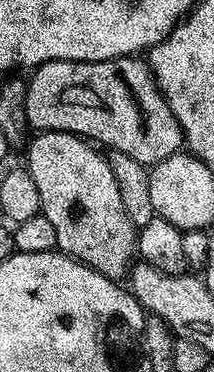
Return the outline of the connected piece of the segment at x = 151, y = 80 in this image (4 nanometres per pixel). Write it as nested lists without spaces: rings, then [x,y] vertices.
[[[132,54],[129,56],[118,56],[112,60],[50,60],[38,65],[30,73],[27,80],[28,125],[39,132],[72,132],[75,136],[81,136],[84,140],[94,142],[96,145],[104,146],[103,144],[108,144],[108,149],[120,152],[121,154],[129,154],[129,158],[133,158],[145,166],[154,166],[161,163],[165,158],[176,155],[184,147],[183,131],[173,114],[173,110],[169,110],[169,102],[163,97],[161,90],[157,86],[155,75],[151,73],[150,63],[146,59],[139,59],[143,58]]]

